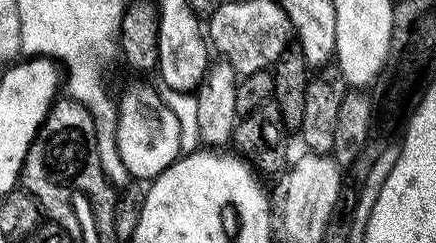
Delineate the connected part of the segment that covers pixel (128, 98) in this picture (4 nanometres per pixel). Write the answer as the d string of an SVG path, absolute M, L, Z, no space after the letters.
M129 88L119 98L123 126L117 129L115 154L133 177L145 180L144 182L152 181L173 164L182 151L181 126L175 115L155 109L159 104L158 100L156 92L151 88Z

